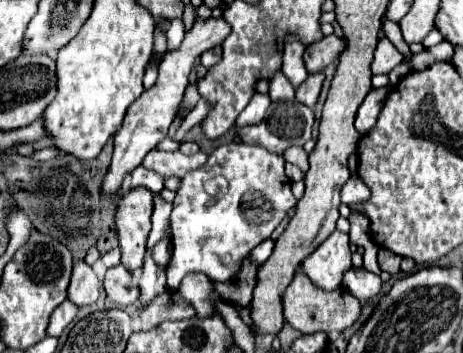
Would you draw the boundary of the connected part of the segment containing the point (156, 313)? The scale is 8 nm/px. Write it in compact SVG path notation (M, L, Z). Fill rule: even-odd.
M166 289L160 297L156 297L142 313L142 331L150 331L158 327L164 321L180 321L190 319L194 315L194 309L188 309L184 301L180 301L180 293L174 289Z

